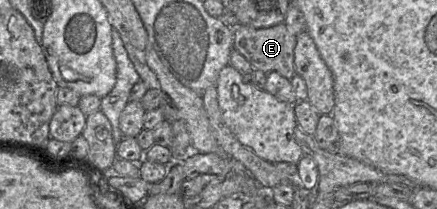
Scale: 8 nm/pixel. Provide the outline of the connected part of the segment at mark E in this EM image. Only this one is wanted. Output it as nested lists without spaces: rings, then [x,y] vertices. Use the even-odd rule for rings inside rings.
[[[285,22],[268,28],[245,25],[234,28],[234,49],[243,55],[254,69],[265,73],[276,71],[289,80],[296,74],[296,40],[297,37],[289,32]]]

